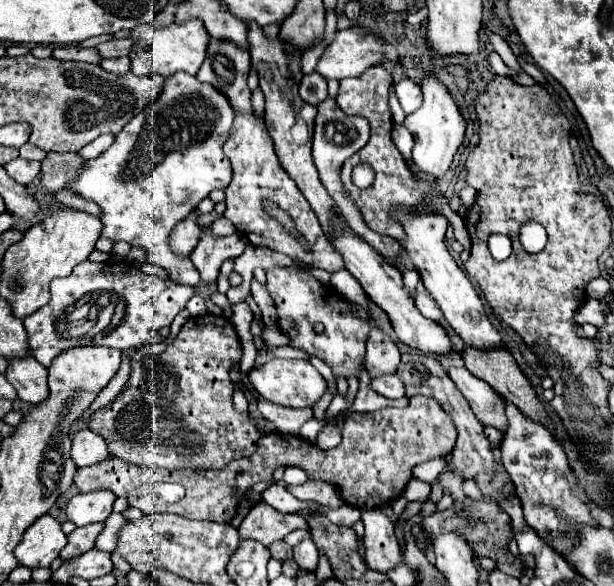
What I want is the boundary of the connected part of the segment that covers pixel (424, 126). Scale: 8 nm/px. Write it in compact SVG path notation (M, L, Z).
M425 77L421 83L423 89L423 105L405 117L405 127L411 131L415 139L413 147L413 161L423 171L429 173L433 179L441 179L449 169L455 151L459 149L463 135L465 135L465 119L461 117L455 101L447 93L447 89L433 77Z

